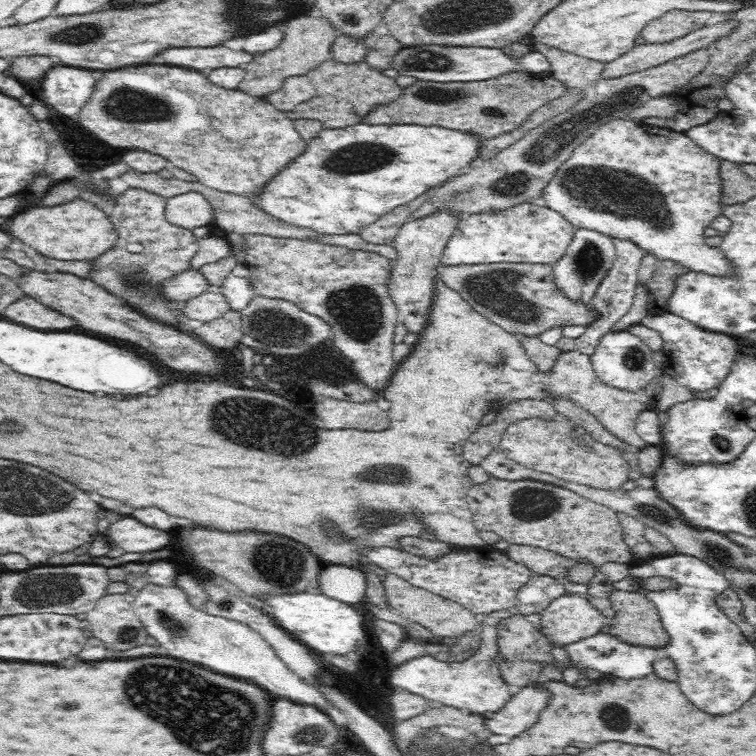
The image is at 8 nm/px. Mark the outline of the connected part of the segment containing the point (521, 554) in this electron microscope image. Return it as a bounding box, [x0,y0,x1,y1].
[506,544,570,578]

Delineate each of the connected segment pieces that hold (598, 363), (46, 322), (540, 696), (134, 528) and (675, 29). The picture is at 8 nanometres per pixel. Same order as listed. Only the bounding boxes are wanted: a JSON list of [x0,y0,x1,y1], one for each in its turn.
[[591,331,658,390],[4,298,74,330],[484,687,546,738],[106,518,168,552],[641,10,714,43]]

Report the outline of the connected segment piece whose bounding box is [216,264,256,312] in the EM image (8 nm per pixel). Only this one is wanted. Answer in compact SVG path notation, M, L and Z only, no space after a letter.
M242 264L234 266L216 290L228 303L228 310L236 310L236 312L240 312L250 302L250 299L256 296L254 287L250 284L250 273Z

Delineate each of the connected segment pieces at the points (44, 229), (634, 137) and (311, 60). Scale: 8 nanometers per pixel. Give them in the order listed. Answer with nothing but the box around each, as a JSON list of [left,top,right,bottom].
[[8,198,118,260],[541,119,729,276],[238,13,337,97]]

